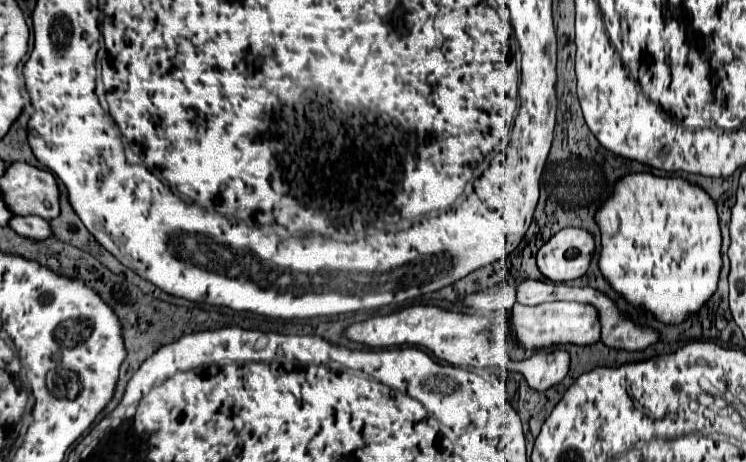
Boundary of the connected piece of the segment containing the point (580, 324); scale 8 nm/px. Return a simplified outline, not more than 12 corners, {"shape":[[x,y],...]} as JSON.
{"shape":[[574,301],[512,307],[510,327],[528,351],[592,345],[600,323]]}

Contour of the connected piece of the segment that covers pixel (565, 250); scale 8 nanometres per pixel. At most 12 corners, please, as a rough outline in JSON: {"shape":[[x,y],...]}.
{"shape":[[566,227],[536,255],[540,273],[566,283],[586,273],[594,239]]}

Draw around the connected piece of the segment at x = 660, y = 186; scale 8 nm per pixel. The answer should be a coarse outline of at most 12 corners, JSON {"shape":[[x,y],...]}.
{"shape":[[620,177],[598,269],[680,325],[718,291],[716,201],[684,177]]}

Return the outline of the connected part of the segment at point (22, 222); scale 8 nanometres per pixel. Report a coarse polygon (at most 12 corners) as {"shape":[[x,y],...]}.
{"shape":[[12,217],[8,227],[30,239],[52,235],[40,217]]}

